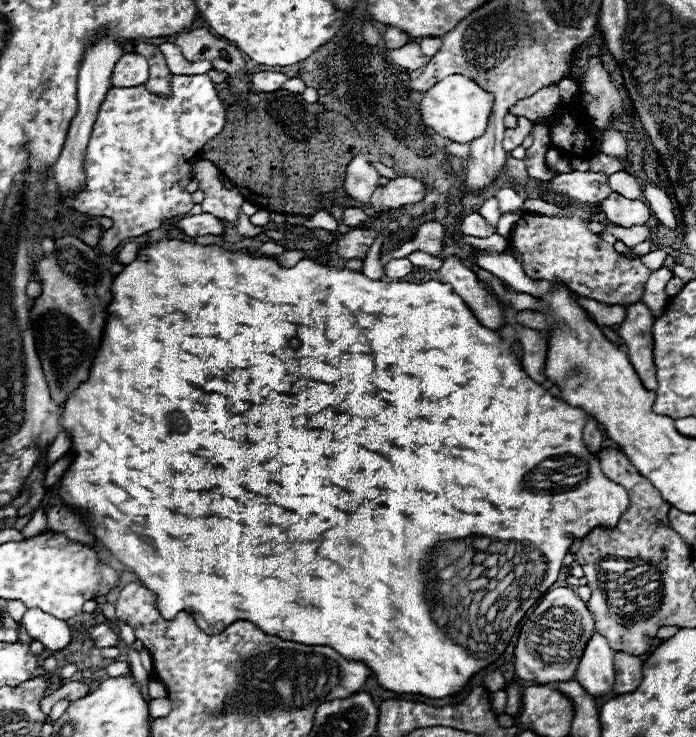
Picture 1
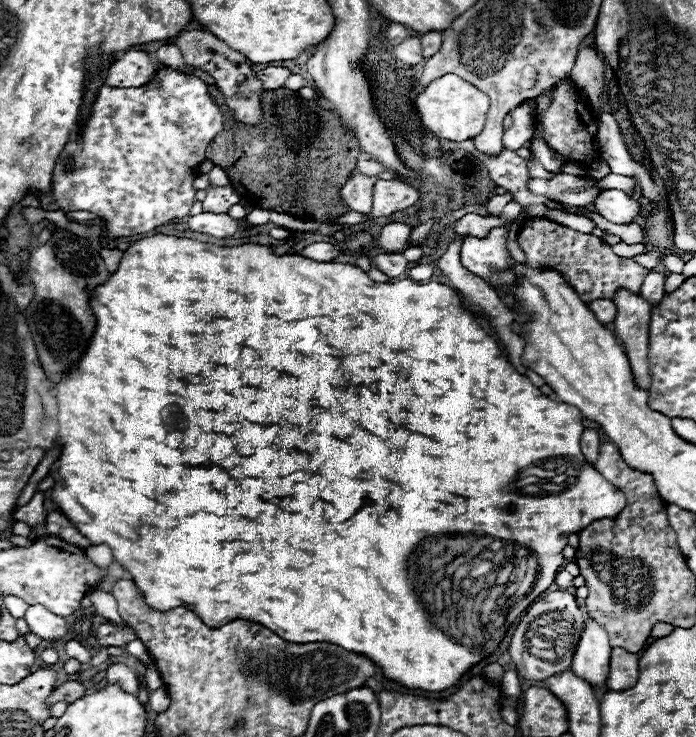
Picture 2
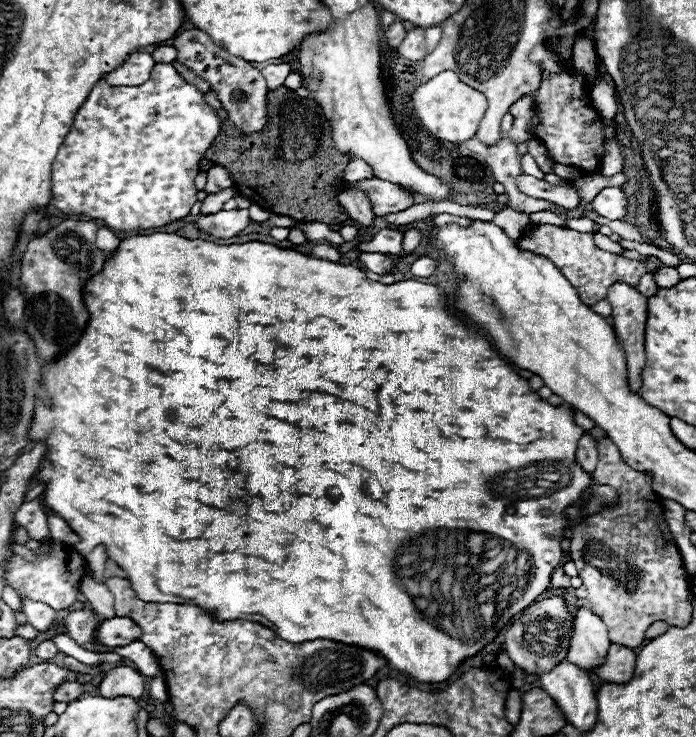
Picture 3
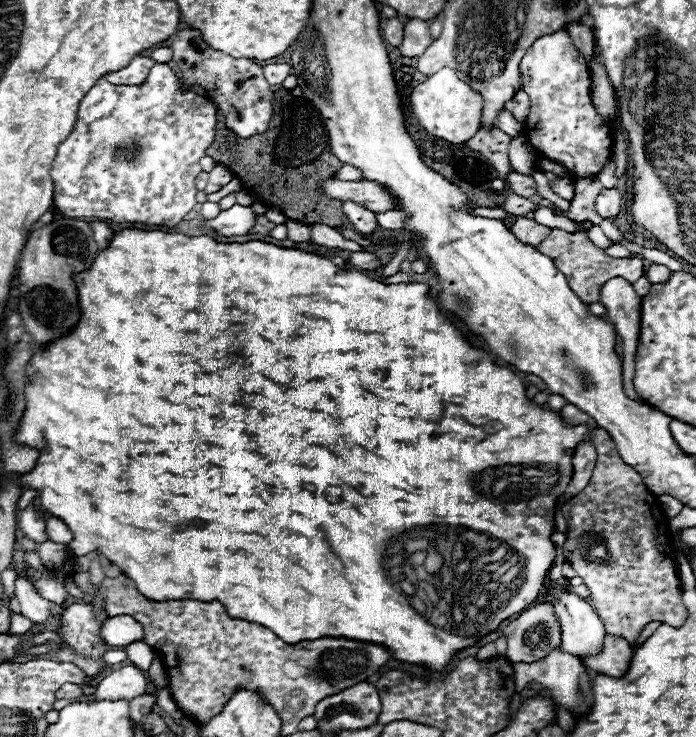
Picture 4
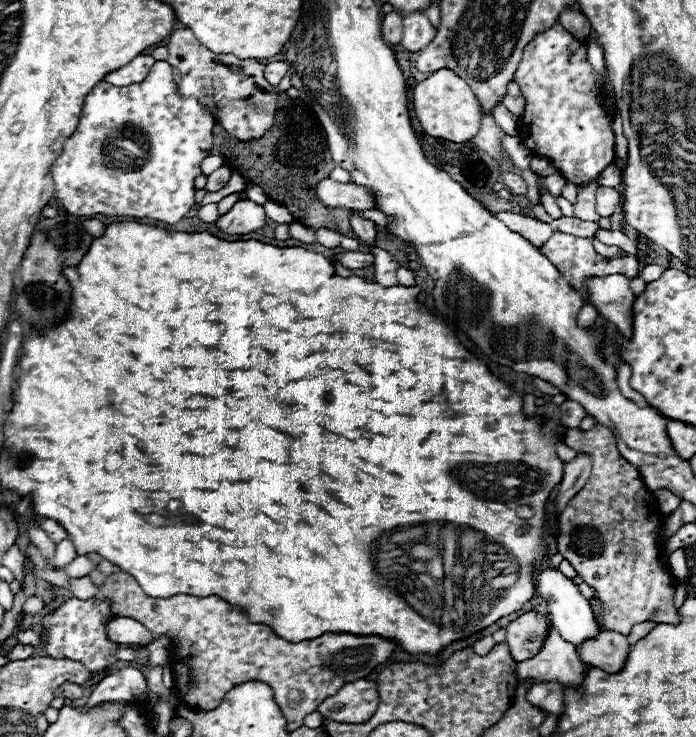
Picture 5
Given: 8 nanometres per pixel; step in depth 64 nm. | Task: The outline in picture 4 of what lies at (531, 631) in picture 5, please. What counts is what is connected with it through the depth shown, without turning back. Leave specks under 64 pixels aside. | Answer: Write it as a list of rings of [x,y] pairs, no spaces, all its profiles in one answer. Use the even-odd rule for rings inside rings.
[[[548,602],[524,610],[506,626],[504,634],[508,638],[506,656],[512,662],[534,662],[560,644],[560,626]]]

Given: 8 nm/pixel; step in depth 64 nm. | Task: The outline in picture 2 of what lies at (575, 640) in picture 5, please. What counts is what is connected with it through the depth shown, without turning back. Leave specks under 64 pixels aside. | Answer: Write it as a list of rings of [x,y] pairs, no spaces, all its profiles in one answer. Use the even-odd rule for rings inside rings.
[[[590,616],[584,620],[584,630],[574,650],[572,670],[588,680],[592,686],[604,686],[610,664],[610,640],[608,632]]]

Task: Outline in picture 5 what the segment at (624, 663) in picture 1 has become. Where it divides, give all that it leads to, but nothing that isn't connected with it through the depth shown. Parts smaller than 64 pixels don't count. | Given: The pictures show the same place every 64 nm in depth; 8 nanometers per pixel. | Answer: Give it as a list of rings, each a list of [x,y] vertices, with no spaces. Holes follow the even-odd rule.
[[[602,630],[594,638],[578,646],[578,654],[584,664],[596,666],[608,674],[614,674],[622,670],[628,656],[628,648],[630,644],[626,642],[624,634]]]

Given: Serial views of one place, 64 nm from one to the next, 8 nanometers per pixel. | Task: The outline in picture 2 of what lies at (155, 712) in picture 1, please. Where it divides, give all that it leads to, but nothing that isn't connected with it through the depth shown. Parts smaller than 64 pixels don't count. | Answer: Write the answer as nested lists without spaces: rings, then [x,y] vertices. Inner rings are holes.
[[[164,686],[154,690],[154,692],[150,692],[150,708],[154,712],[164,712],[168,706],[170,706],[170,698],[168,698]]]

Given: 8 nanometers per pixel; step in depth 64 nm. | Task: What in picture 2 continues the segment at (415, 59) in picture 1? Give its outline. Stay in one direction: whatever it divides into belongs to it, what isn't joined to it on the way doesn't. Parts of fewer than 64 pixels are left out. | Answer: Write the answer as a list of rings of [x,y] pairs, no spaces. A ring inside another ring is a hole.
[[[408,36],[400,46],[394,48],[394,56],[396,56],[396,60],[400,60],[404,64],[410,64],[410,66],[420,64],[424,60],[420,36]]]

